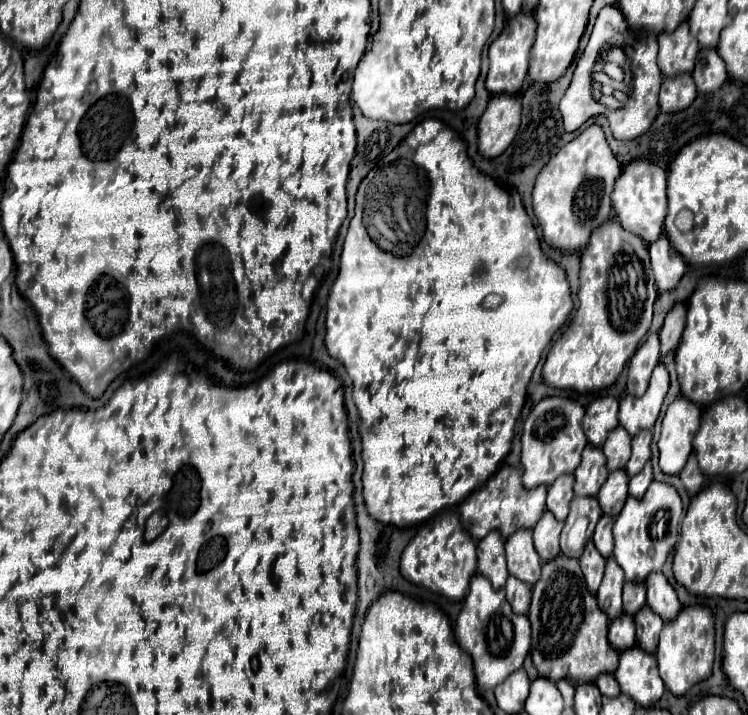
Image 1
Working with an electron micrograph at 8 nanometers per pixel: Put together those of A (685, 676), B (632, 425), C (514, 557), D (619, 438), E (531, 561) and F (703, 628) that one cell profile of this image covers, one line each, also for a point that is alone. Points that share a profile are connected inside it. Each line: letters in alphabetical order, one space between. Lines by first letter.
A F
B
C E
D

